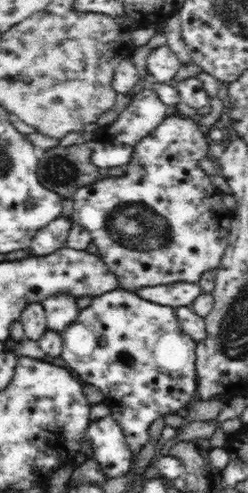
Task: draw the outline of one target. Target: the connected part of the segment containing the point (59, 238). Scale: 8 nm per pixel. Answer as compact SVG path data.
M61 216L49 222L41 230L38 230L36 236L31 241L29 256L45 256L55 252L55 250L67 247L67 235L72 224L71 217Z

